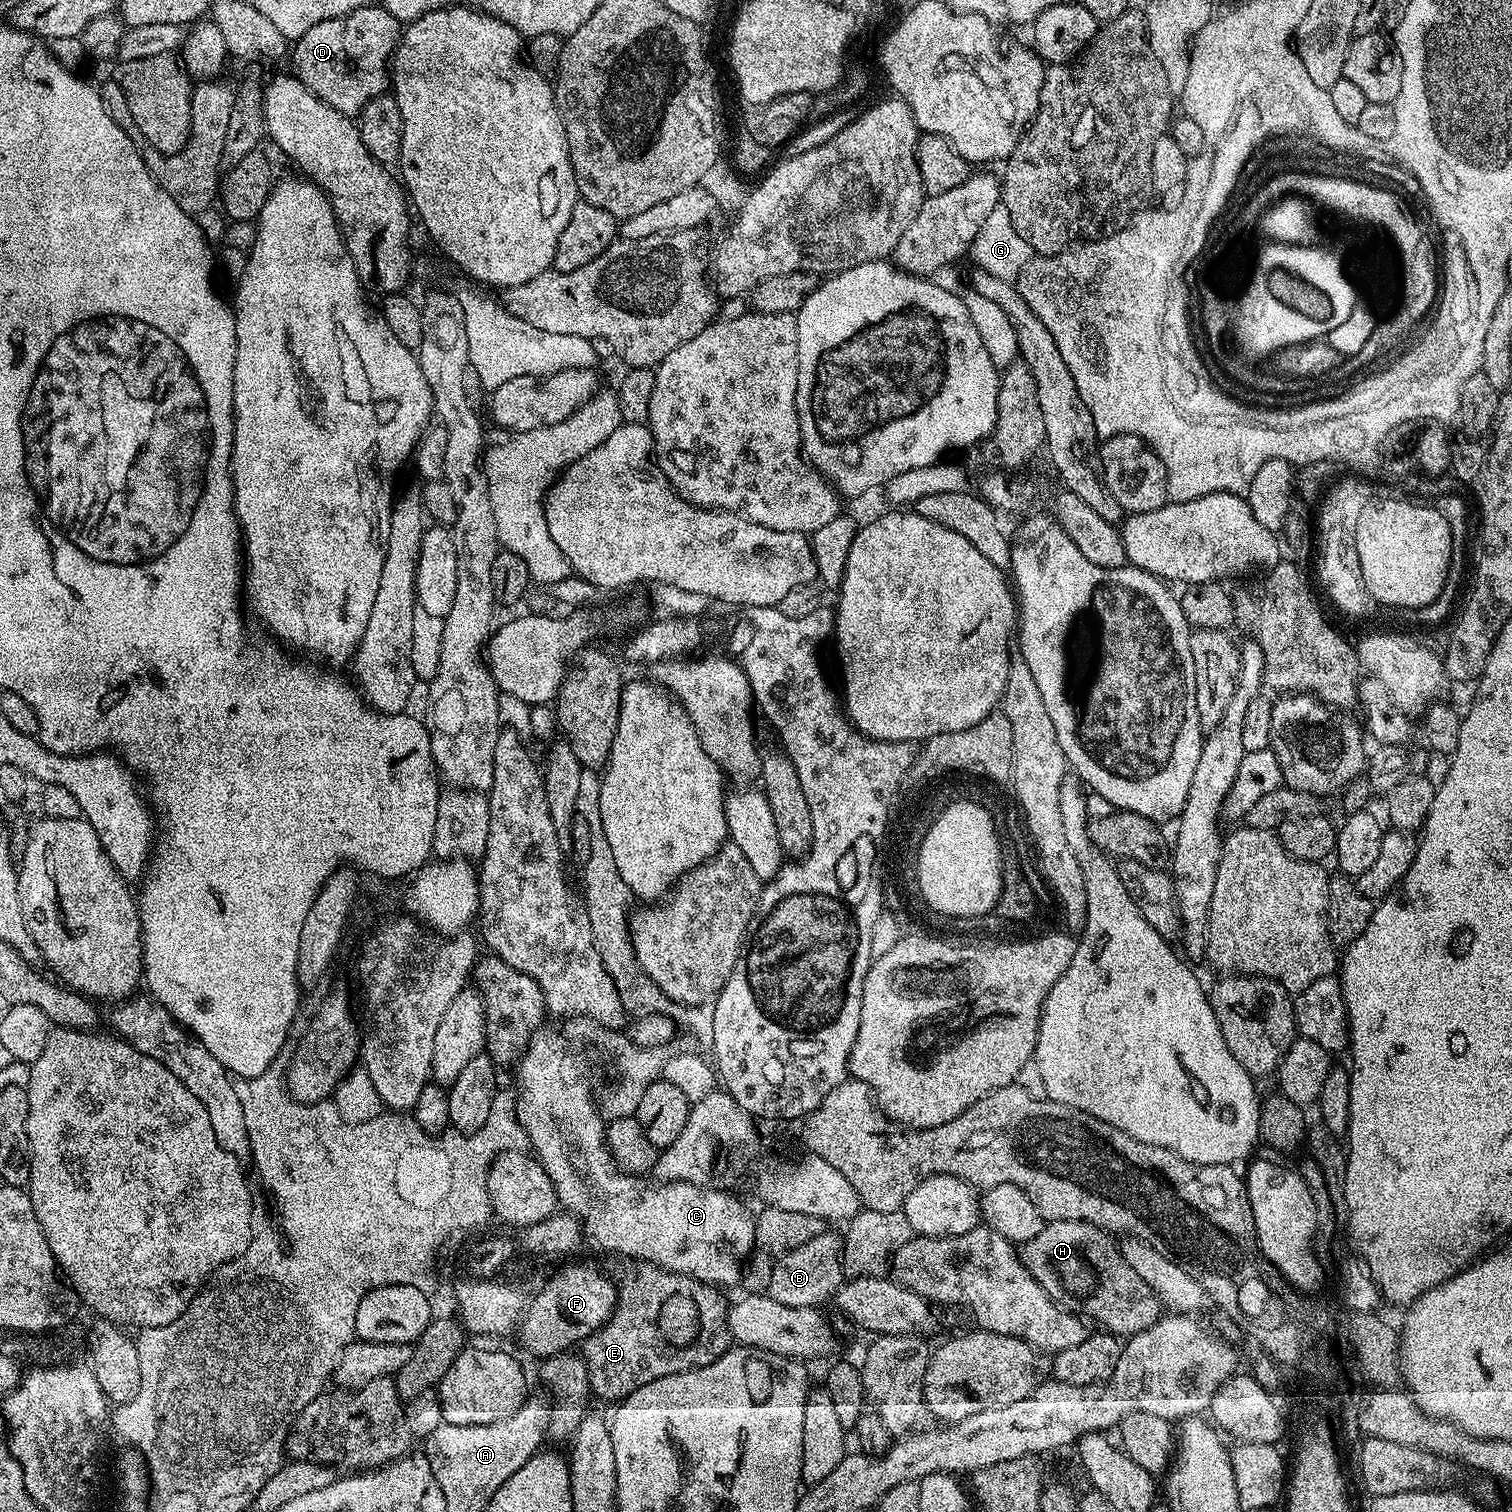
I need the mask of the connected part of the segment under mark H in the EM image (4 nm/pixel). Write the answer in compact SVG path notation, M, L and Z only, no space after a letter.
M1054 1220L1045 1223L1044 1228L1038 1234L1038 1238L1030 1238L1027 1244L1023 1245L1022 1259L1025 1266L1030 1270L1032 1277L1038 1282L1038 1286L1042 1286L1042 1290L1046 1290L1049 1298L1055 1300L1060 1307L1067 1308L1069 1312L1079 1314L1085 1321L1091 1322L1093 1325L1096 1323L1096 1326L1099 1326L1103 1331L1112 1333L1117 1338L1135 1336L1136 1333L1146 1330L1150 1326L1154 1326L1154 1322L1160 1319L1162 1315L1162 1305L1153 1296L1150 1286L1146 1286L1146 1282L1142 1282L1142 1278L1138 1278L1138 1274L1134 1274L1134 1269L1130 1266L1130 1262L1126 1262L1126 1258L1122 1258L1119 1243L1109 1233L1102 1231L1098 1226L1090 1226L1086 1222L1078 1222L1077 1220Z

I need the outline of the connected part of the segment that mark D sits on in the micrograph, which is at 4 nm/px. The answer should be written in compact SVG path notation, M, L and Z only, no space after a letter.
M369 6L367 8L359 8L354 10L350 14L345 16L339 16L338 18L330 18L329 20L323 20L318 22L318 26L310 26L310 30L306 30L306 34L302 34L298 39L291 45L290 58L292 56L292 68L291 71L294 73L297 80L301 80L302 83L315 94L319 100L326 102L326 106L330 106L334 110L338 110L343 116L350 116L353 118L359 117L360 112L366 106L366 102L370 102L370 98L378 98L379 96L385 95L390 88L390 61L392 54L396 50L397 44L400 42L400 34L402 31L401 21L394 18L394 14L390 14L382 6Z

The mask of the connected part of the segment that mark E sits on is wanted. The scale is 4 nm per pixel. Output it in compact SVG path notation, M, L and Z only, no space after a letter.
M637 1263L633 1272L628 1272L624 1276L624 1281L618 1284L618 1299L616 1308L607 1322L598 1329L593 1336L588 1336L582 1341L582 1355L586 1362L588 1371L588 1386L593 1397L601 1396L604 1400L619 1402L625 1400L634 1390L646 1386L646 1382L654 1382L658 1378L666 1378L670 1374L682 1374L691 1368L701 1368L710 1362L719 1360L720 1355L727 1352L730 1347L730 1337L728 1335L728 1310L729 1305L724 1304L724 1296L719 1287L711 1284L704 1284L700 1280L695 1280L693 1276L682 1276L678 1272L667 1272L664 1268L658 1268L655 1264Z

